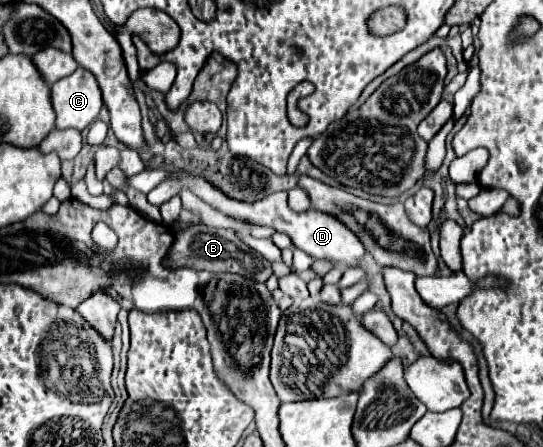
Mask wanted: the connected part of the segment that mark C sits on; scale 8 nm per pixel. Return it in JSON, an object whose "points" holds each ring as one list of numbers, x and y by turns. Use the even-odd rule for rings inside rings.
{"points":[[78,68,52,86,52,106,58,128,88,128,102,108,100,86,92,72]]}

